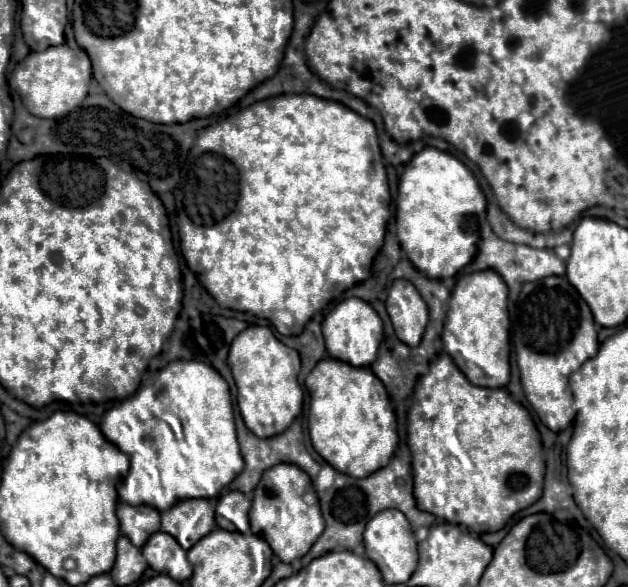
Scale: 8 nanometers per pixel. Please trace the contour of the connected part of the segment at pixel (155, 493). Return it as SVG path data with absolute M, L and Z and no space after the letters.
M170 362L156 374L156 384L142 386L134 396L124 402L116 402L104 414L100 430L108 442L116 444L116 448L130 456L130 472L118 486L118 497L133 506L150 505L162 512L176 504L176 500L214 498L244 468L236 440L228 384L214 368L202 362Z

